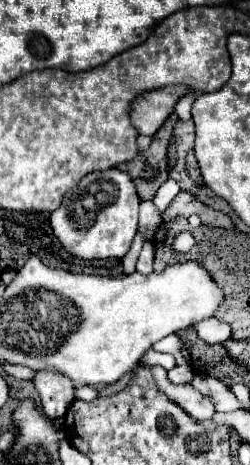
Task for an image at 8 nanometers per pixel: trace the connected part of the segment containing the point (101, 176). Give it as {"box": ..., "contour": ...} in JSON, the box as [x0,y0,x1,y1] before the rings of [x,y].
{"box":[50,169,138,259],"contour":[[[108,169],[86,175],[74,189],[70,189],[62,205],[50,215],[54,235],[62,247],[80,259],[122,259],[138,229],[138,195],[128,173]]]}

